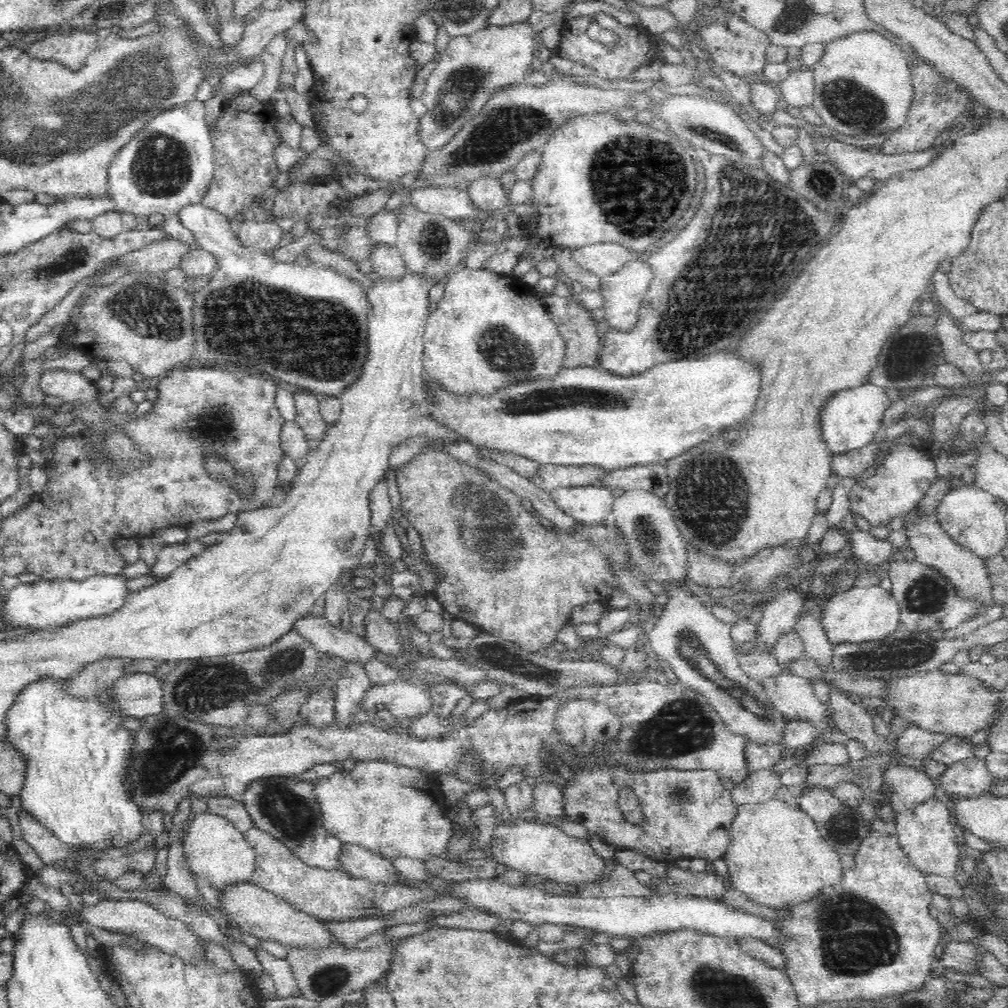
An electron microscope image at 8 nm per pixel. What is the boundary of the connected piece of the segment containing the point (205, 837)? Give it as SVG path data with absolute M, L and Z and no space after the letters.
M208 810L202 814L192 813L181 836L181 847L187 866L217 890L240 881L248 883L255 867L254 849L243 832L220 813Z

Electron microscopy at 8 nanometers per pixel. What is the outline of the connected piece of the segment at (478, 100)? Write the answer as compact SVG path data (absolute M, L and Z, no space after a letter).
M526 20L508 27L489 27L480 30L470 36L454 36L446 46L443 55L437 62L436 69L424 86L424 94L421 101L426 106L426 114L419 119L417 124L417 138L426 147L426 152L434 153L440 151L458 134L464 124L470 122L498 90L524 82L526 74L531 70L532 60L537 55L537 46L540 43L539 34L534 34L530 22Z

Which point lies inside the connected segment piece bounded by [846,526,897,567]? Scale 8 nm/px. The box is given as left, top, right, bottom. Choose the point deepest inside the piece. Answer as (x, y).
(870, 551)

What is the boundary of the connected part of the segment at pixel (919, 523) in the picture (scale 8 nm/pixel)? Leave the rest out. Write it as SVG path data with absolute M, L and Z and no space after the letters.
M914 506L904 519L904 530L908 536L908 544L916 556L916 561L927 566L933 566L945 574L956 587L958 593L967 597L978 595L980 601L987 603L992 601L991 584L986 565L980 556L977 556L970 548L958 543L944 528L938 519L937 512L924 512L920 506Z

